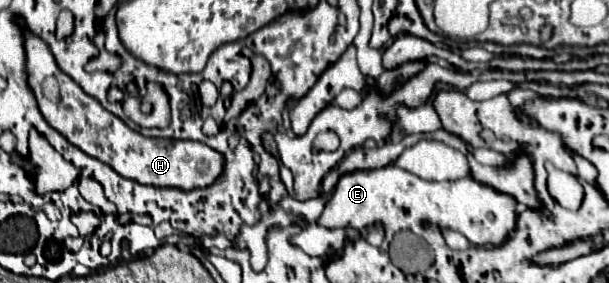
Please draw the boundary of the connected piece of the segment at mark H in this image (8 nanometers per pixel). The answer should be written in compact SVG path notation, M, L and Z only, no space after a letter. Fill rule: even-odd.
M17 16L17 26L23 34L23 46L27 56L27 84L35 94L37 106L43 118L61 132L73 146L85 154L109 164L117 174L139 182L143 186L155 188L179 188L191 192L195 188L207 188L223 174L225 156L211 146L195 140L167 140L167 138L145 138L143 134L131 130L121 118L107 112L95 98L87 96L79 84L75 84L67 74L59 74L59 66L49 50L49 46L35 36L25 22ZM47 76L55 76L59 82L59 100L51 102L43 96L41 84Z

